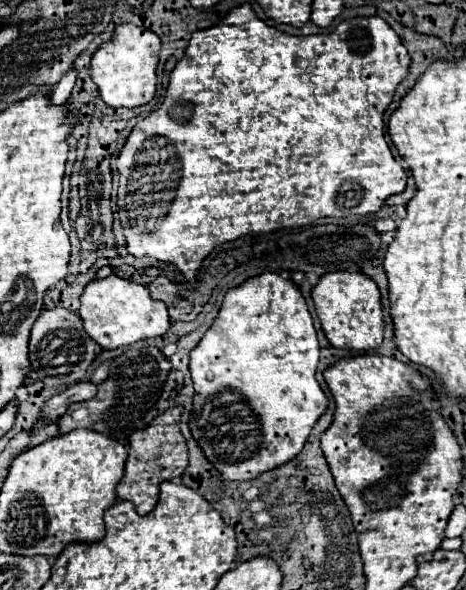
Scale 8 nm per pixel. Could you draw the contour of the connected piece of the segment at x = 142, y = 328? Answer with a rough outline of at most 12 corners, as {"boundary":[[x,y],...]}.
{"boundary":[[89,281],[79,315],[103,349],[169,331],[145,285]]}

